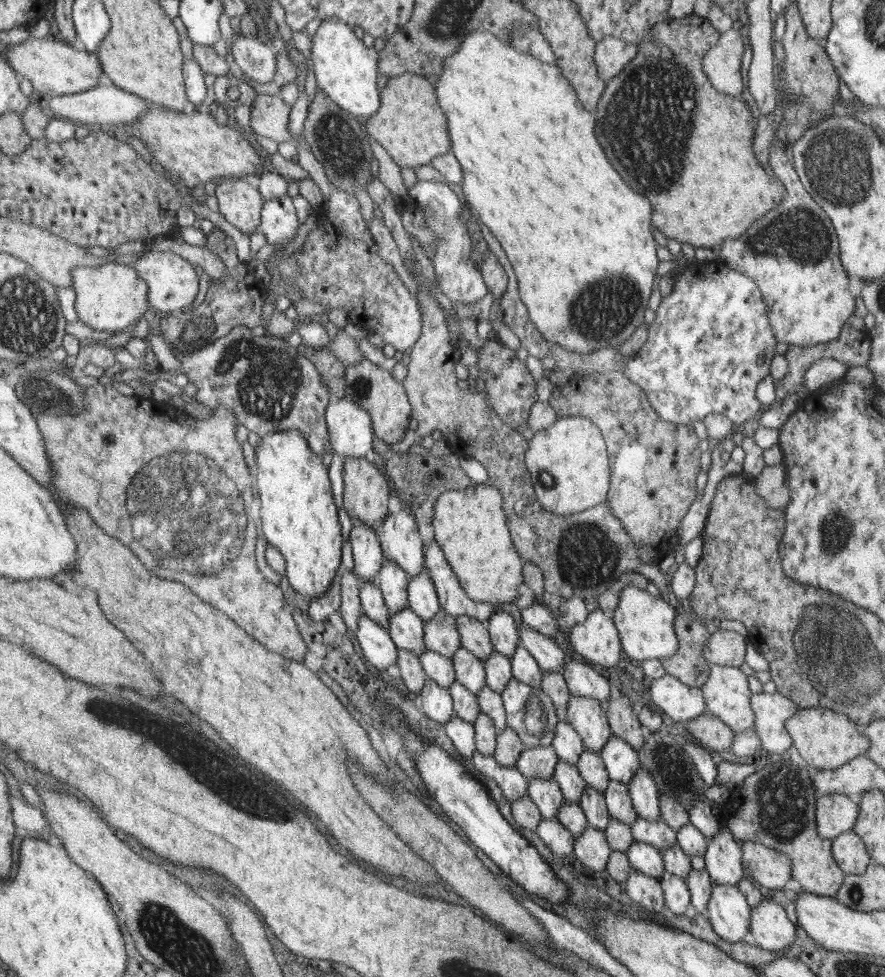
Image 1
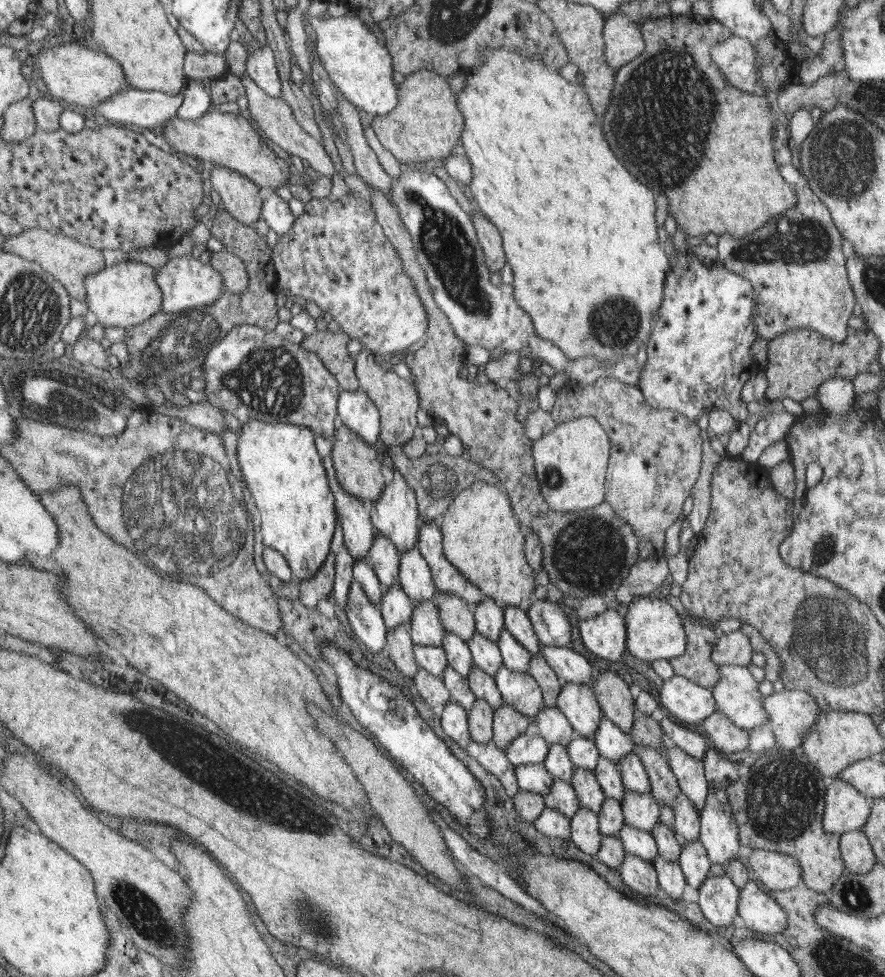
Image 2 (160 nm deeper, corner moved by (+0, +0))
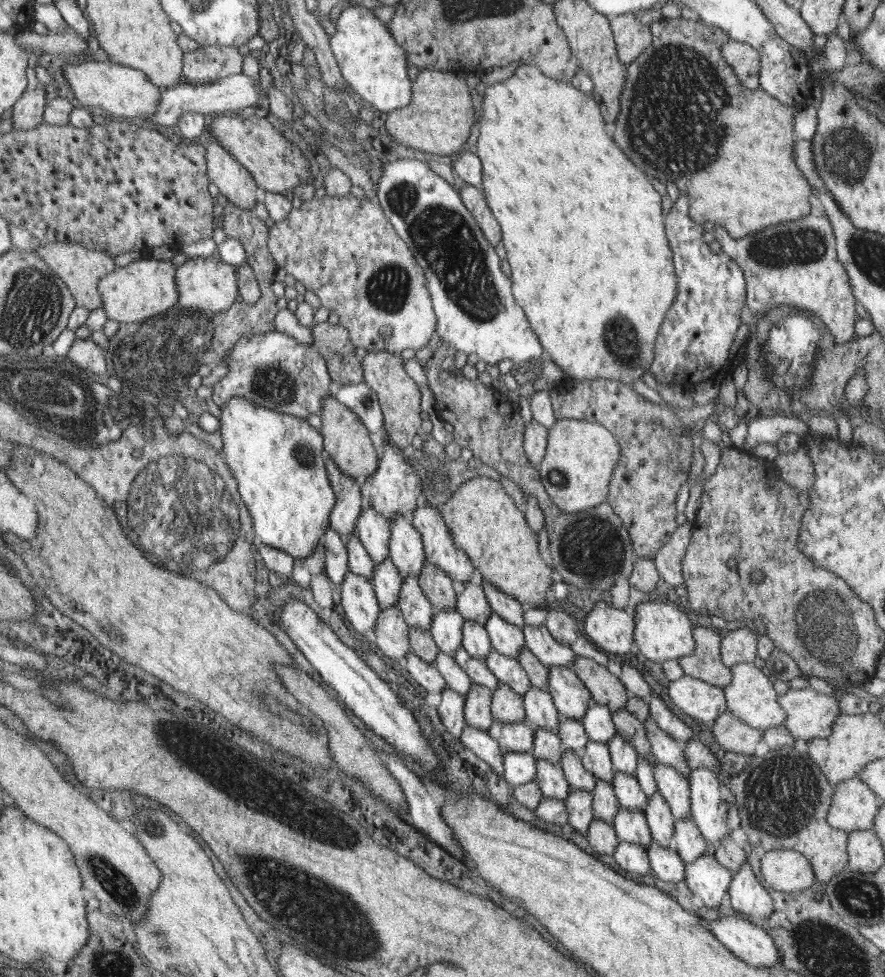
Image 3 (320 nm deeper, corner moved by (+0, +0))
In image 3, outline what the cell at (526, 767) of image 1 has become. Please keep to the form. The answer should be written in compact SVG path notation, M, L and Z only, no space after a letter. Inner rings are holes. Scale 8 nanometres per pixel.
M493 719L488 733L504 751L532 751L534 729L526 722L503 723Z

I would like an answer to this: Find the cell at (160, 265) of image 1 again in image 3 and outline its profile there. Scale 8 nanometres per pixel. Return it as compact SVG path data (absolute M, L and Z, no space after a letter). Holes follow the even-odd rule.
M191 257L177 268L179 302L177 306L188 310L190 316L204 316L205 311L222 312L228 310L238 296L239 272L234 265L217 261L210 257Z

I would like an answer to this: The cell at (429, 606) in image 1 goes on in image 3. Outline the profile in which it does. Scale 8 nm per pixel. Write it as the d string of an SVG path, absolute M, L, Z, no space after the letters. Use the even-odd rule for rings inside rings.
M397 514L391 522L389 558L397 566L402 578L419 576L426 561L423 543L410 518Z

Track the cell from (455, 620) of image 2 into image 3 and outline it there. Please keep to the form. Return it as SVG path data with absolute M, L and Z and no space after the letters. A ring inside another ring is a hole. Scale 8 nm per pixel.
M425 561L418 576L420 589L431 602L435 611L452 609L457 611L457 595L452 579L441 568Z

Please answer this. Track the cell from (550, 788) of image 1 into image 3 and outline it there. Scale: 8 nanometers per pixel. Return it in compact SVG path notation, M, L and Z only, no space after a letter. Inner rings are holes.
M502 751L504 765L503 780L506 780L512 787L535 780L537 759L533 755L533 751Z

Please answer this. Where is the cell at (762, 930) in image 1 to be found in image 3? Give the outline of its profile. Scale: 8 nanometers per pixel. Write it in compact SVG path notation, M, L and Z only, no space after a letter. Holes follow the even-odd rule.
M746 860L742 861L740 868L735 872L727 892L730 894L733 910L739 915L766 918L773 913L774 901L770 891L760 885L752 866Z

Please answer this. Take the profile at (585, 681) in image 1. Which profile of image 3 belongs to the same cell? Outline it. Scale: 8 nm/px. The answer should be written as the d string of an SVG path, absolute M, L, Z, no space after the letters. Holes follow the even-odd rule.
M524 624L523 635L525 646L547 668L564 666L564 668L573 669L574 660L577 657L575 652L570 647L559 643L546 627Z

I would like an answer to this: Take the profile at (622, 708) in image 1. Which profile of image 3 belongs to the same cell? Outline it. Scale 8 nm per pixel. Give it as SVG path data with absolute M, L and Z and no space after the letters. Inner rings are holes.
M576 656L573 671L590 689L592 700L607 706L611 712L624 709L628 696L623 681L610 674L606 667L594 663L591 659Z

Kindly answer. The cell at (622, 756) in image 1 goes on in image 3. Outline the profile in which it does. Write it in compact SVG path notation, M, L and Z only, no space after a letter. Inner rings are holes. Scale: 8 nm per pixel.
M593 701L581 718L581 724L585 728L587 737L590 741L607 742L617 732L612 720L611 710L604 705Z

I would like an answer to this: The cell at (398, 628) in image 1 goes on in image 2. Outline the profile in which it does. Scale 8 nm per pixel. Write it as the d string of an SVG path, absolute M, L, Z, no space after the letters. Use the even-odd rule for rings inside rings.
M399 584L390 586L383 594L379 609L387 630L392 630L398 625L408 626L414 604L411 598L403 592Z

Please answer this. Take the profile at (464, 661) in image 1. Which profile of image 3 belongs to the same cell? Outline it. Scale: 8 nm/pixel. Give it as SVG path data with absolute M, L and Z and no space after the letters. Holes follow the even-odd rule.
M452 609L435 611L429 630L440 651L454 656L456 650L462 647L464 619Z

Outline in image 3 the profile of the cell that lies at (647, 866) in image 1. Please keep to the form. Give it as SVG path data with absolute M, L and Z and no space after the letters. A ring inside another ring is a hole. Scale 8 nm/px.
M620 808L612 823L620 841L641 844L644 848L653 841L647 818L641 812L628 812Z

